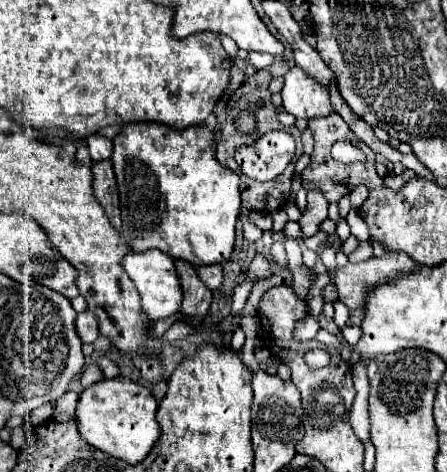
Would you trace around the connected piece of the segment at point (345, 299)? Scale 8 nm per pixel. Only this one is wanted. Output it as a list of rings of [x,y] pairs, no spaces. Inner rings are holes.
[[[385,252],[381,256],[373,256],[365,262],[347,264],[335,270],[329,270],[331,284],[337,288],[339,300],[349,308],[361,308],[365,304],[365,292],[381,284],[399,272],[409,272],[417,264],[405,252]]]

